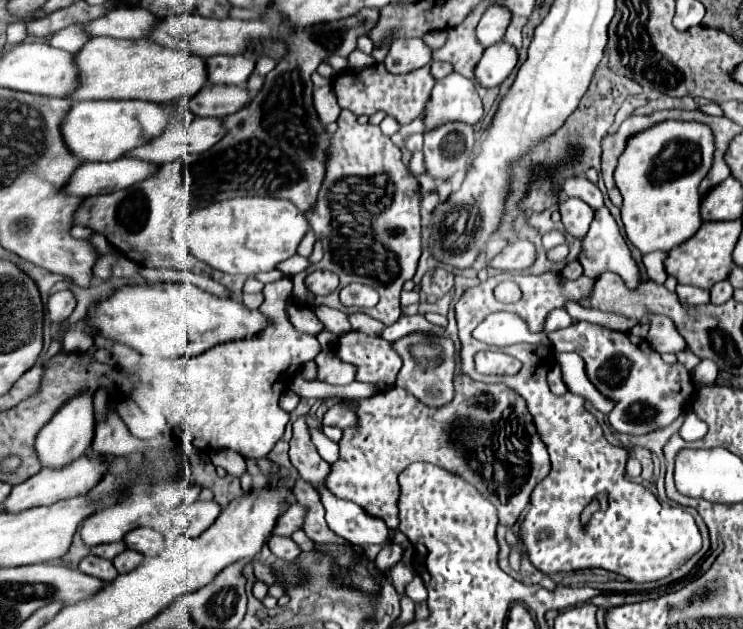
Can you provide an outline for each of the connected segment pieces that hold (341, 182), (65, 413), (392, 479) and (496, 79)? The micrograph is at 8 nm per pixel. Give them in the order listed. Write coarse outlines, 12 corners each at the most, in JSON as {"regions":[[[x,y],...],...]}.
{"regions":[[[342,110],[318,200],[306,212],[324,258],[292,298],[352,314],[332,270],[400,318],[422,254],[418,182],[378,126]],[[94,392],[72,396],[38,432],[46,468],[80,458],[94,438]],[[456,376],[428,408],[358,400],[324,486],[396,530],[398,474],[432,462],[512,528],[550,472],[512,388]],[[498,42],[484,50],[474,78],[484,90],[510,76],[518,52]]]}

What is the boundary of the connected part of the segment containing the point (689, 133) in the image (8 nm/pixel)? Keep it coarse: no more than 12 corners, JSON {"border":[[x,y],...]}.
{"border":[[660,122],[614,180],[626,236],[670,252],[700,228],[712,132]]}

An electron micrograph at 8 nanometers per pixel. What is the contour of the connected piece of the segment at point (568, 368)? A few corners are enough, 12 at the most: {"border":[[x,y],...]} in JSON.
{"border":[[560,354],[562,378],[602,414],[610,402],[586,380],[578,354]]}

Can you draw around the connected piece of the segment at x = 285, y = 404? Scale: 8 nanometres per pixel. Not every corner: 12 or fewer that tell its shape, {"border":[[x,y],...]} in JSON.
{"border":[[292,390],[280,396],[280,406],[286,412],[298,406],[300,396]]}

